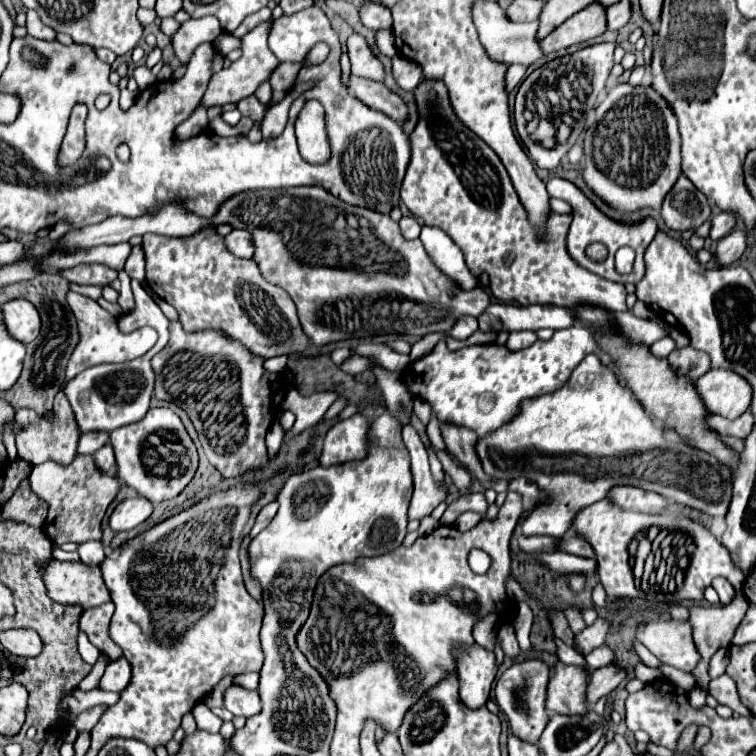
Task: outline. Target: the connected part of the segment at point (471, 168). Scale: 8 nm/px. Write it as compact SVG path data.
M423 79L413 91L413 95L419 109L419 121L409 135L411 159L405 179L401 183L401 201L415 217L421 217L427 225L441 227L459 245L465 255L465 263L467 267L471 267L473 275L479 275L481 271L489 273L489 287L493 297L519 305L539 303L571 307L573 303L589 303L605 307L607 311L625 311L625 287L583 269L567 253L565 237L571 225L571 215L557 215L551 211L545 237L537 239L531 225L527 223L527 215L523 211L523 205L519 205L519 197L511 185L503 163L483 139L479 139L459 121L451 107L445 83L439 79Z

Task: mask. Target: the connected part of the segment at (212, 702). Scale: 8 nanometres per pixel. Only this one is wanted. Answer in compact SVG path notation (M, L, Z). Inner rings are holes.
M223 679L223 683L219 683L219 687L215 687L215 691L211 691L211 695L207 695L205 699L205 705L209 709L215 709L215 707L223 707L223 691L231 685L231 679Z

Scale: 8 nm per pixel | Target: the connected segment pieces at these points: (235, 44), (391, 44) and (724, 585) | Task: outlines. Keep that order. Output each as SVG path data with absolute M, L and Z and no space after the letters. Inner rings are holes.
M221 33L221 35L213 41L213 47L215 47L215 51L219 51L221 55L227 55L229 51L241 49L241 39L239 39L239 37L233 37L233 35L229 35L229 33Z
M379 29L375 31L375 43L377 43L377 49L381 55L385 57L393 57L397 53L397 47L395 47L395 35L391 29Z
M715 579L713 583L713 589L719 593L719 599L721 599L721 605L729 605L735 597L735 591L731 587L731 583L727 583L725 579Z

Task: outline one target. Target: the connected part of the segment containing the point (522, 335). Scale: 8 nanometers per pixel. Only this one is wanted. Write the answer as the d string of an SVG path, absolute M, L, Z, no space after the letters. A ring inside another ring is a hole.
M515 331L515 335L509 335L505 347L509 351L521 351L521 349L533 345L535 341L537 341L537 335L535 333L531 333L531 331Z

